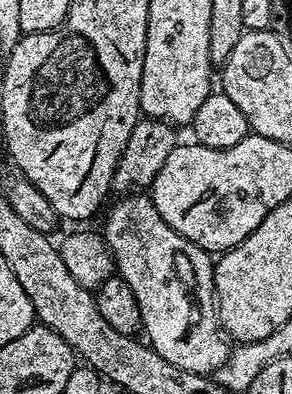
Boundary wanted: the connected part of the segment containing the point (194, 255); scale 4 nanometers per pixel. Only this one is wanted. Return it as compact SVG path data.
M127 193L119 197L119 200L112 205L111 212L108 213L103 227L101 226L101 234L107 240L111 255L115 258L118 278L124 279L129 285L129 289L133 289L133 297L137 297L137 309L141 309L141 331L142 334L147 334L145 339L149 346L161 357L165 357L165 361L169 361L169 365L177 365L177 369L185 369L189 373L205 376L218 372L227 359L227 354L231 352L232 344L229 342L227 332L219 324L219 309L215 306L215 263L208 251L193 245L193 241L181 237L181 233L174 231L161 217L161 213L157 213L157 205L153 205L150 194L147 193Z

